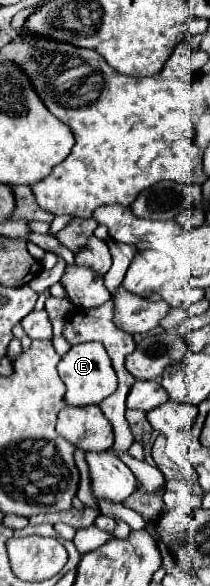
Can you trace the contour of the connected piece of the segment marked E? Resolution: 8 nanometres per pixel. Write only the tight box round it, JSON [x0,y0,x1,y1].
[58,342,118,406]

